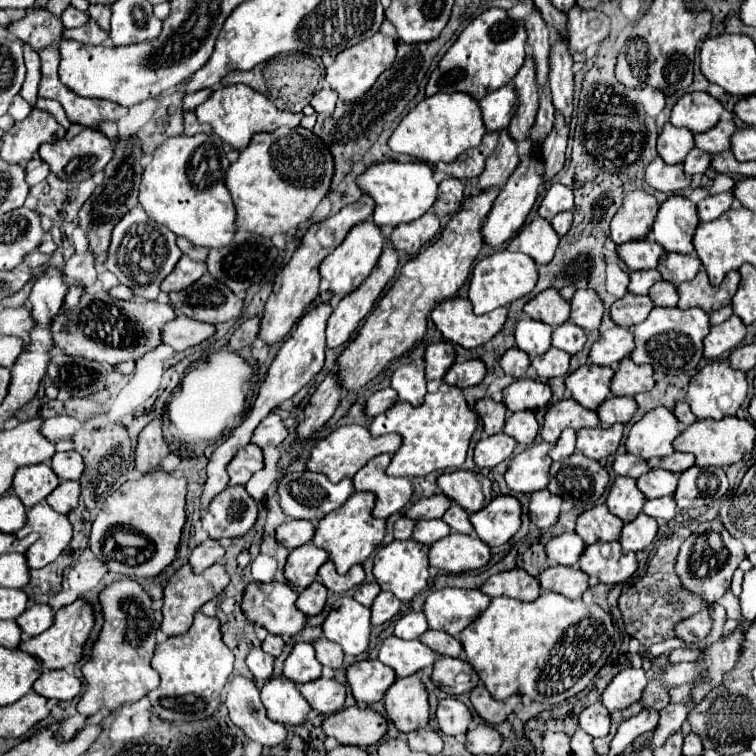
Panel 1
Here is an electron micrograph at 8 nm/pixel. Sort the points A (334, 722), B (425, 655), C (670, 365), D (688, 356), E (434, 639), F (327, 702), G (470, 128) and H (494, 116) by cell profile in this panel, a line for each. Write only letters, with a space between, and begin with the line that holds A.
A
B
C D
E
F
G
H

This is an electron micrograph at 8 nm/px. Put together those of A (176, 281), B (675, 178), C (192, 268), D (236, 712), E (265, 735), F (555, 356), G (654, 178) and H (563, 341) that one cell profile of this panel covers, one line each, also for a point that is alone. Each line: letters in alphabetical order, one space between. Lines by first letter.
A C
B G
D E
F
H

